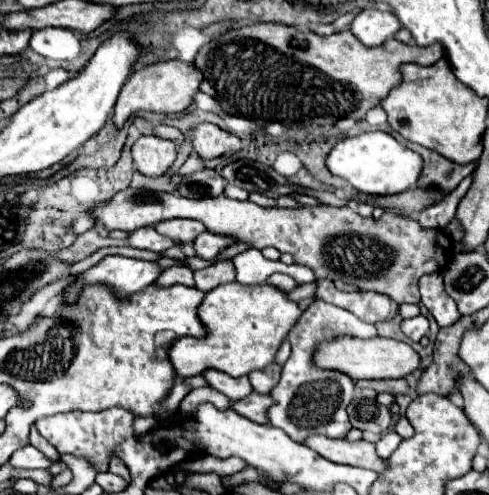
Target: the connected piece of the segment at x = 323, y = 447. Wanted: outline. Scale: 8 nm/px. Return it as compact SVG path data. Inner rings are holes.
M308 436L304 440L304 446L312 448L318 452L322 458L336 462L336 464L346 464L346 466L358 466L358 468L370 468L374 472L384 472L386 460L380 460L376 456L376 448L372 442L358 440L332 440L326 436Z

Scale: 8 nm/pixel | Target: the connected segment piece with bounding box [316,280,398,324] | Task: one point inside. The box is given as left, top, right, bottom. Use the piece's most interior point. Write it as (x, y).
(372, 307)

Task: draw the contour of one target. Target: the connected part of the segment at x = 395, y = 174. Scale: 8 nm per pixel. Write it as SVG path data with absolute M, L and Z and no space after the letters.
M364 132L338 140L326 156L326 168L334 176L350 182L358 192L372 196L392 196L416 184L416 178L422 170L422 158L386 132Z

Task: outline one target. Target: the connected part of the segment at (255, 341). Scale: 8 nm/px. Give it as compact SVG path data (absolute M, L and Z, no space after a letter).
M238 282L222 284L220 288L214 288L212 292L208 292L204 296L202 304L198 306L198 318L206 328L206 336L178 338L168 348L168 358L170 358L178 378L198 376L206 370L220 370L220 372L226 372L226 374L238 378L238 376L252 372L254 368L266 368L274 360L282 340L286 338L286 334L290 332L290 328L294 326L294 322L300 316L302 316L302 310L298 308L298 304L290 302L284 292L280 292L278 288L274 288L270 284L260 284L260 286L244 286Z

